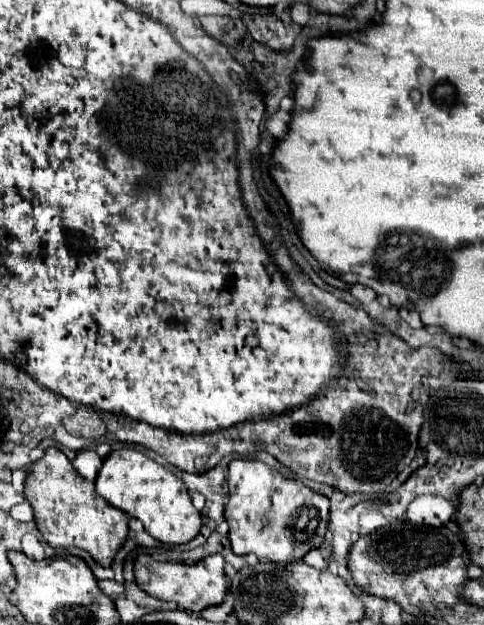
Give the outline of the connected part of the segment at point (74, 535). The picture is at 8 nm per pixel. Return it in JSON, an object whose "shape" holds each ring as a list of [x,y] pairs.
{"shape":[[[55,447],[45,451],[45,457],[31,463],[25,479],[25,499],[31,503],[35,513],[37,529],[45,543],[51,547],[79,547],[85,549],[99,565],[109,567],[115,553],[127,539],[127,513],[113,507],[95,493],[93,481],[77,475],[67,455]]]}

